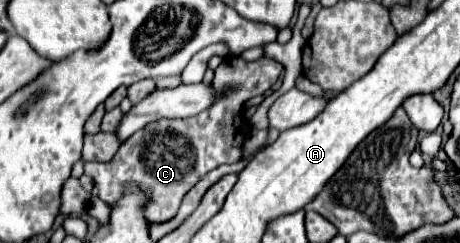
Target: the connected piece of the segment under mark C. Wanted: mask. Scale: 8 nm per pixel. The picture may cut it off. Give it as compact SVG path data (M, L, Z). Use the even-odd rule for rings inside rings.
M227 57L213 77L213 89L217 89L217 101L205 111L189 119L163 119L145 125L121 143L119 151L109 163L85 161L85 175L89 175L99 189L99 197L115 205L125 193L127 183L135 183L147 197L145 217L151 223L173 219L181 199L187 191L211 169L223 163L235 163L241 159L241 145L247 139L247 125L243 119L243 103L255 95L263 95L281 73L283 65L275 59L261 57L253 63L241 57Z

